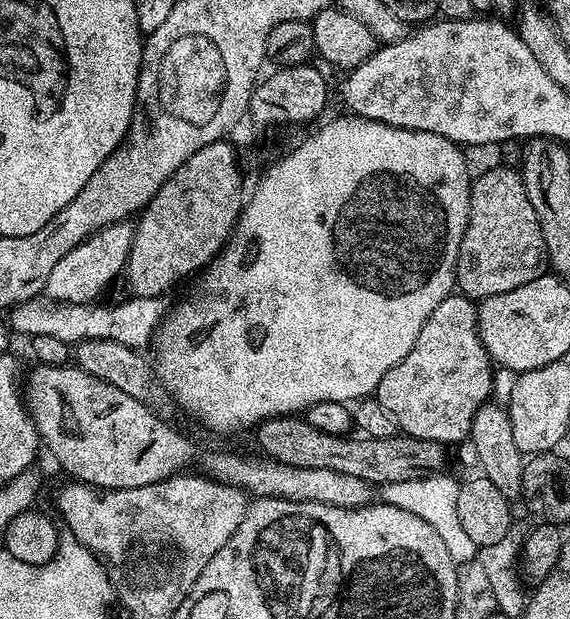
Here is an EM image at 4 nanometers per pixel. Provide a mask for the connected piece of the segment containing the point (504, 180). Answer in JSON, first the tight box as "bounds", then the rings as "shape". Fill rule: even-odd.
{"bounds":[456,167,548,301],"shape":[[[492,167],[472,180],[470,217],[456,258],[456,282],[459,294],[473,301],[510,293],[526,281],[545,274],[548,261],[542,225],[530,197],[526,197],[524,176],[512,167]]]}

